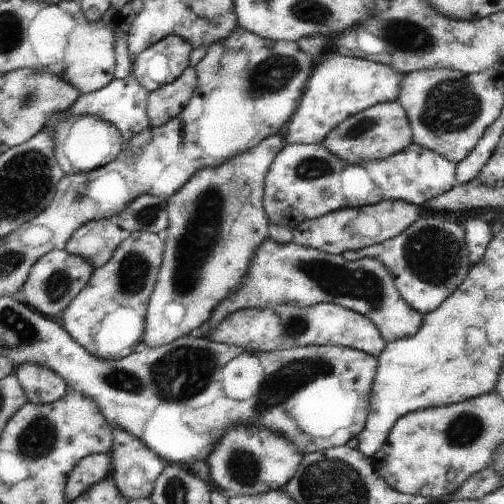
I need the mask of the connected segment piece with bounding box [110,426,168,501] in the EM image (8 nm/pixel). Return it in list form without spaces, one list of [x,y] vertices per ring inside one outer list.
[[[112,426],[114,432],[114,448],[110,452],[112,459],[112,470],[110,476],[114,478],[119,490],[128,500],[136,500],[140,498],[149,498],[154,490],[156,479],[162,474],[164,467],[168,464],[163,461],[160,456],[156,456],[152,450],[131,436],[126,430]]]

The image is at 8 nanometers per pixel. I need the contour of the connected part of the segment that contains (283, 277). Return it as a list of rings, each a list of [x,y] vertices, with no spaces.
[[[269,238],[256,249],[256,256],[252,258],[238,290],[222,300],[212,311],[209,324],[214,328],[223,318],[228,318],[240,308],[265,309],[280,304],[309,307],[320,303],[340,305],[370,318],[386,342],[410,338],[422,326],[422,315],[406,304],[396,290],[392,274],[380,260],[364,258],[349,261],[343,255],[298,246],[294,241],[278,244]]]

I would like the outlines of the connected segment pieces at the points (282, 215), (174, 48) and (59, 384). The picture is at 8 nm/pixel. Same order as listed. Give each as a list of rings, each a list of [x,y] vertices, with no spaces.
[[[416,143],[410,144],[406,150],[397,152],[386,160],[362,160],[358,164],[350,164],[340,160],[328,152],[322,144],[288,144],[274,158],[264,183],[263,206],[268,220],[276,226],[291,228],[307,220],[314,220],[325,214],[340,209],[358,209],[362,206],[373,205],[383,200],[400,199],[423,208],[426,202],[438,194],[448,192],[456,184],[457,163],[446,160],[436,152],[422,148]]]
[[[168,35],[133,59],[132,74],[148,91],[148,96],[160,85],[171,83],[186,70],[193,46],[176,35]]]
[[[20,364],[14,367],[27,400],[34,404],[54,404],[68,392],[67,382],[54,370],[38,364]]]

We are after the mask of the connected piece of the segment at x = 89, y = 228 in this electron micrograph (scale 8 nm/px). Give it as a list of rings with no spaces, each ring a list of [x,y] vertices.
[[[110,219],[92,220],[74,232],[65,249],[100,267],[112,258],[115,248],[128,236],[126,229]]]

